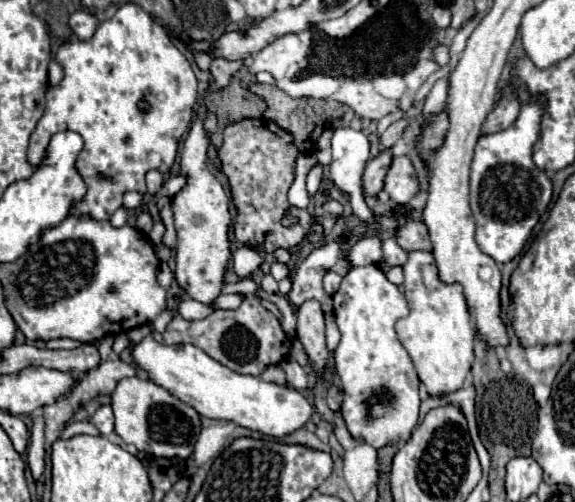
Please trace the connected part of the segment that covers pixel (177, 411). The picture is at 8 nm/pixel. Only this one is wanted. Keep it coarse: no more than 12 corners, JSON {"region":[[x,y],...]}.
{"region":[[122,378],[114,432],[162,458],[186,460],[200,414],[152,380]]}

